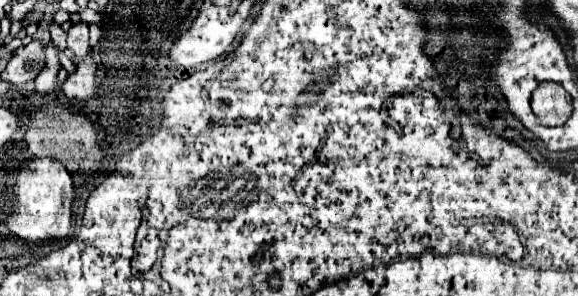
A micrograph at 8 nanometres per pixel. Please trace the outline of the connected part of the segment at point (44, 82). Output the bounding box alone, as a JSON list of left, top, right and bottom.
[36,42,60,96]

